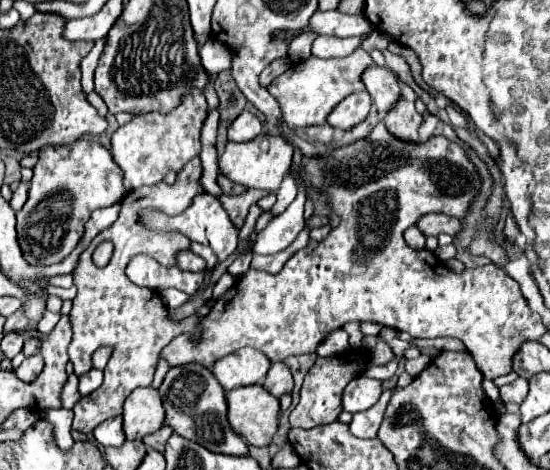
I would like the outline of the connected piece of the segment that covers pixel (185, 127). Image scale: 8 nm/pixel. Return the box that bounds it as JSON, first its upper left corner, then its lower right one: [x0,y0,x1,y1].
[111,89,207,189]

